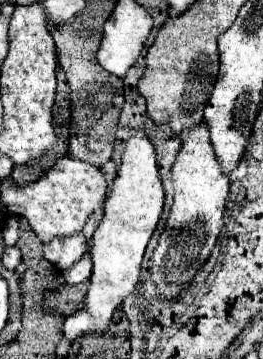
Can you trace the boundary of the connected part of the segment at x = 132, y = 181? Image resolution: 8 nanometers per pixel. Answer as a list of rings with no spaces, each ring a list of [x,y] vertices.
[[[139,130],[127,140],[121,166],[103,204],[103,218],[91,238],[91,286],[85,298],[85,310],[77,310],[65,318],[63,334],[69,342],[87,334],[103,334],[103,330],[111,324],[113,312],[119,308],[123,298],[131,294],[141,278],[141,260],[145,254],[145,246],[157,228],[163,212],[163,202],[165,188],[159,176],[155,146],[145,136],[145,132]]]

